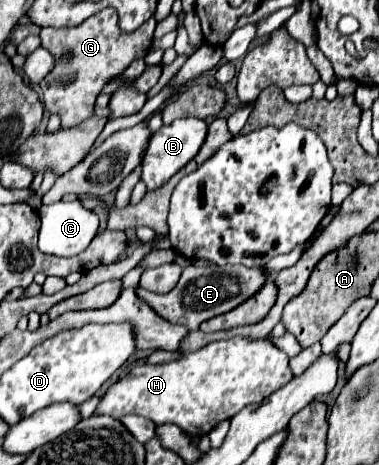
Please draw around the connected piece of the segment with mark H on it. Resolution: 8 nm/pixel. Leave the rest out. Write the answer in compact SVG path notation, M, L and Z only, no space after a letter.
M235 337L227 341L213 341L199 351L185 351L175 361L161 363L161 365L137 365L133 367L127 377L119 379L105 397L101 399L97 407L97 415L109 415L109 417L123 417L127 413L135 413L141 417L151 419L155 425L163 423L175 423L191 437L203 437L215 429L221 421L231 419L237 415L243 407L261 403L265 397L269 397L273 391L283 387L293 379L293 373L289 369L289 357L281 349L277 349L267 339L247 339L247 337Z

